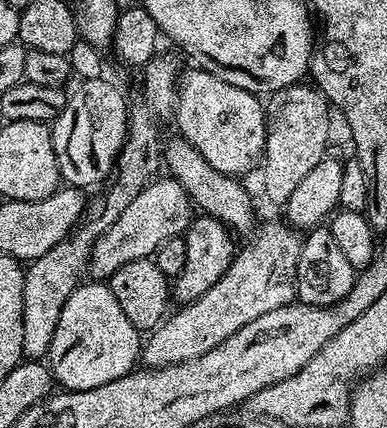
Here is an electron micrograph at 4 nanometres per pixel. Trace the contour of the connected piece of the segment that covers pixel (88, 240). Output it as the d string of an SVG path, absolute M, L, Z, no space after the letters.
M156 55L142 66L141 73L143 73L143 90L139 93L139 102L136 105L134 102L130 106L127 138L123 150L119 153L119 160L115 163L113 176L106 188L102 190L104 191L103 202L96 207L95 214L92 217L90 214L74 233L69 234L64 241L57 243L49 251L45 251L45 255L41 255L26 266L23 274L23 318L21 319L24 358L43 359L48 356L53 343L53 331L57 331L57 319L61 319L61 307L65 307L71 292L81 284L82 277L79 276L88 272L91 248L102 233L109 231L109 227L117 223L117 215L121 215L121 211L125 211L125 207L129 207L129 203L133 203L133 199L137 199L139 192L146 185L150 185L156 174L160 172L158 169L161 169L164 142L161 137L159 141L159 121L172 120L181 65L171 57Z

